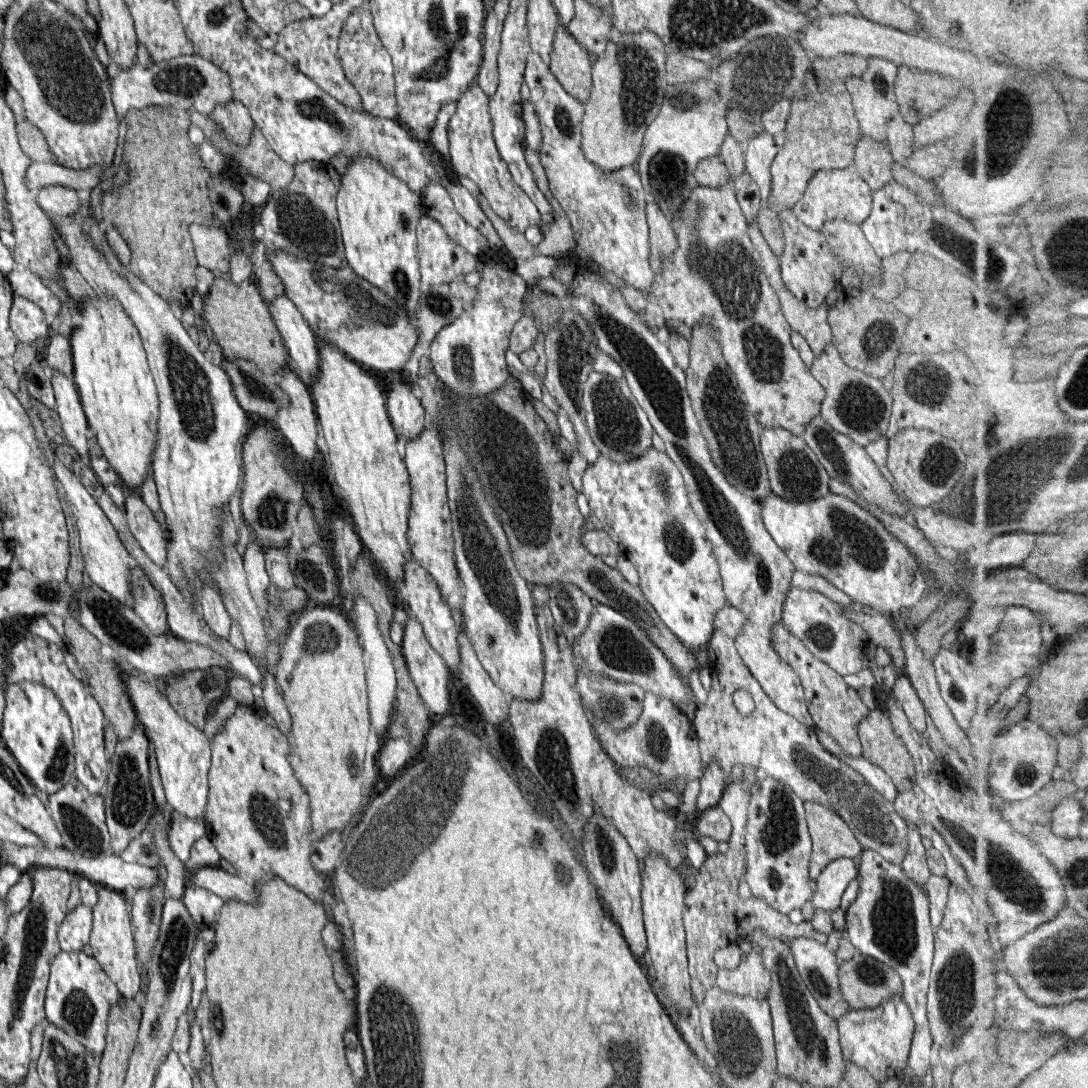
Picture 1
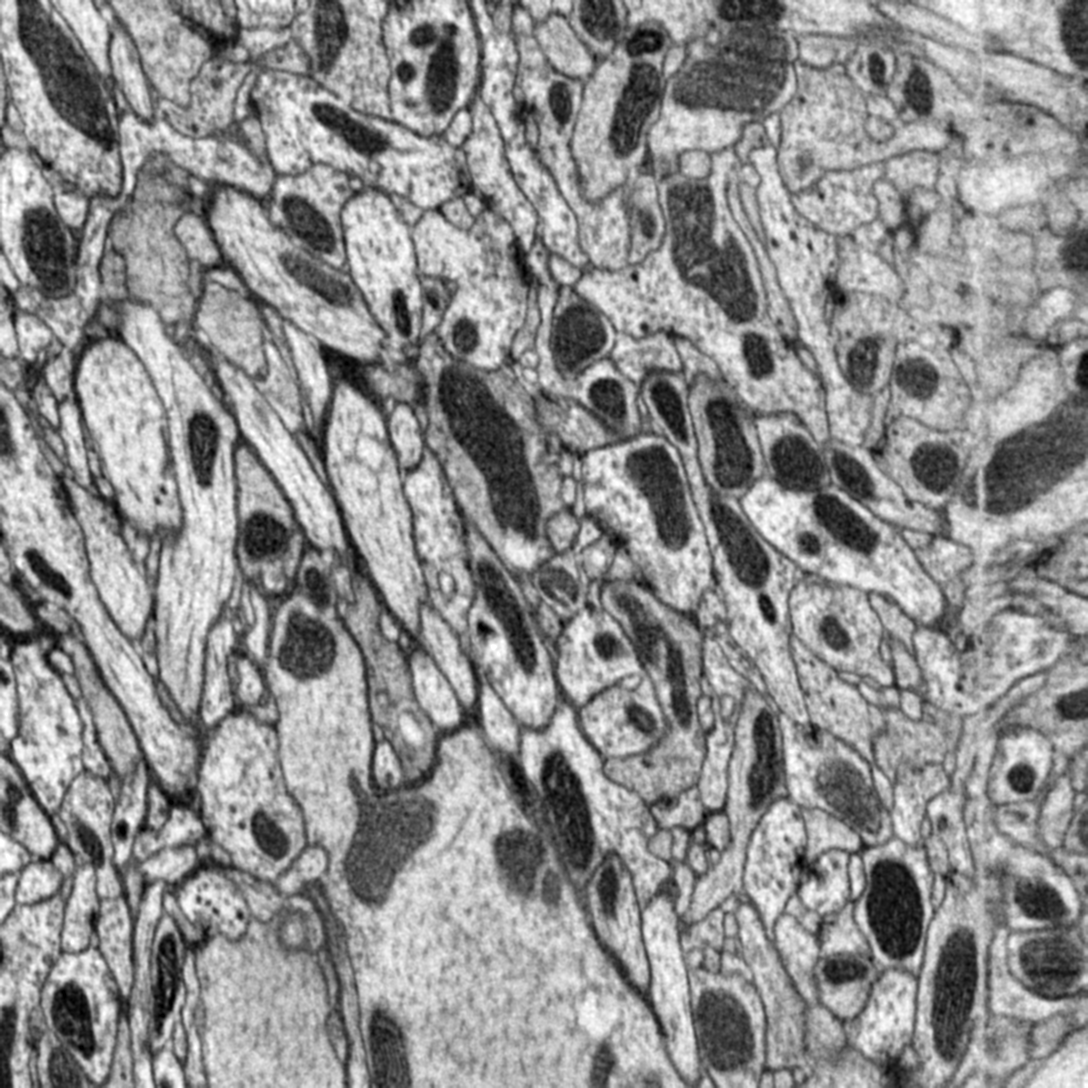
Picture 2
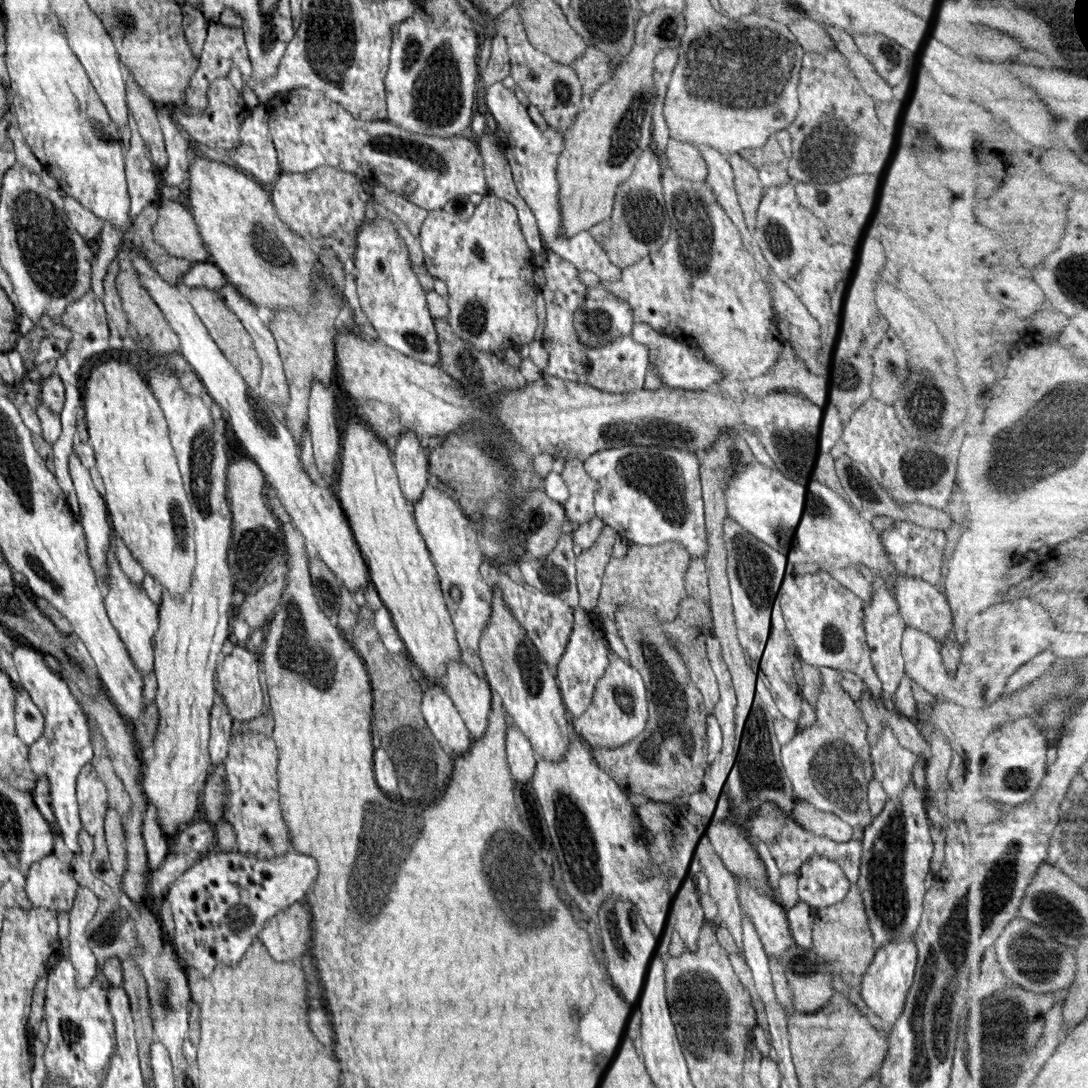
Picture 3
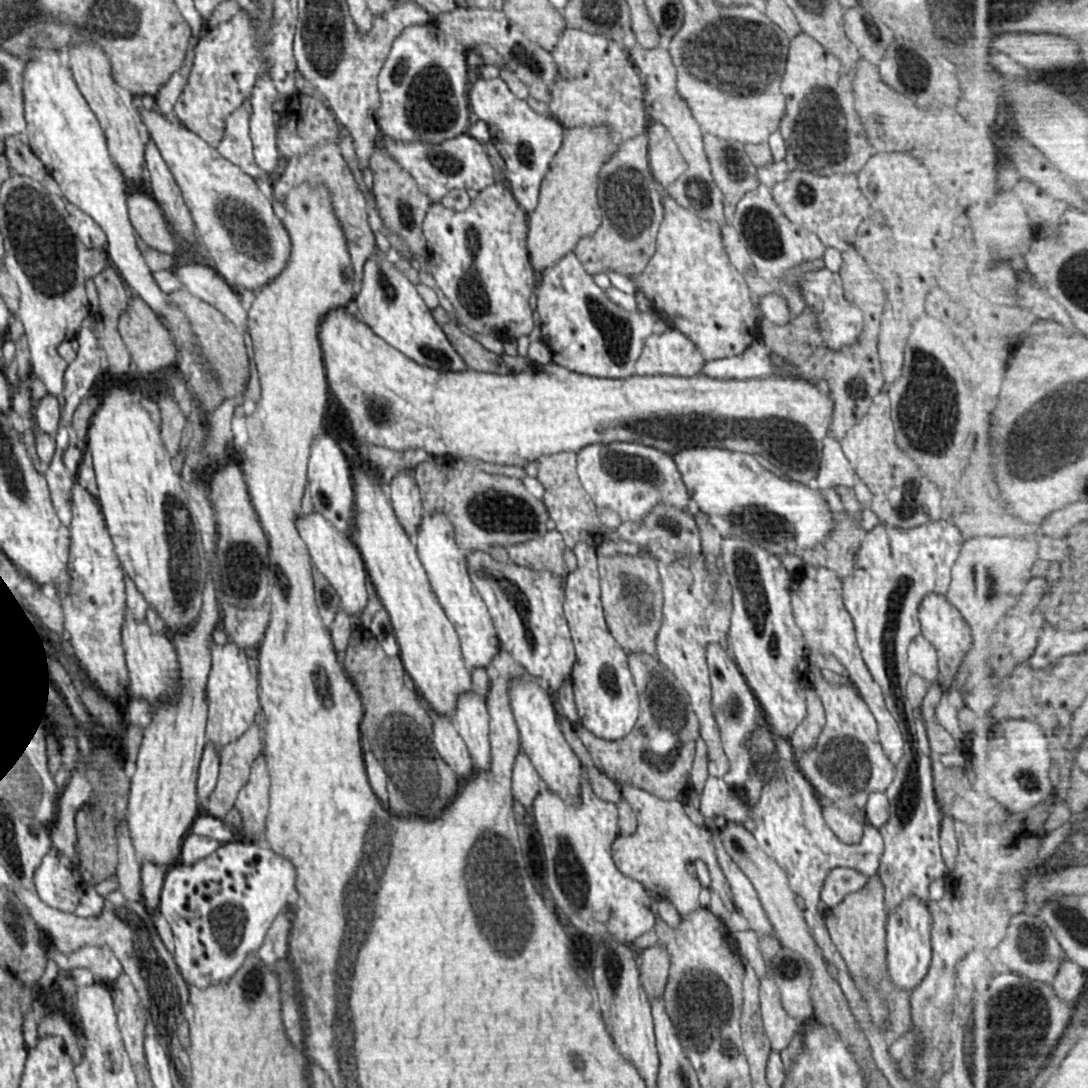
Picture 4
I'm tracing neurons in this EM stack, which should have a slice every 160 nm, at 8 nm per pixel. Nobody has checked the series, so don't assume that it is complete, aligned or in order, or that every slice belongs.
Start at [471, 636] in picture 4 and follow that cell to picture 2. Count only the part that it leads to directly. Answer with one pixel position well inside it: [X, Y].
[439, 527]

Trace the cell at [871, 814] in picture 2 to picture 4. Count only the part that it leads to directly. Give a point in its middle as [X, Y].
[848, 764]

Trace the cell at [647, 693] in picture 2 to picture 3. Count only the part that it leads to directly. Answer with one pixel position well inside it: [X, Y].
[618, 713]

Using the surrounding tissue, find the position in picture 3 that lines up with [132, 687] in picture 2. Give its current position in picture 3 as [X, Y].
[134, 688]

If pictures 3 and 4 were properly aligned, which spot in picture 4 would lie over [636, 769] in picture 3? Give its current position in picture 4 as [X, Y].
[632, 768]

